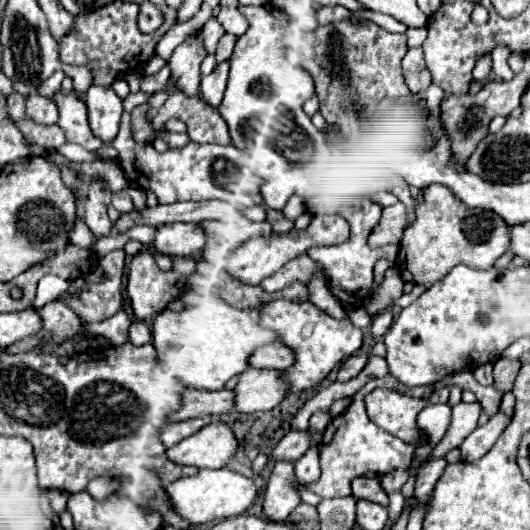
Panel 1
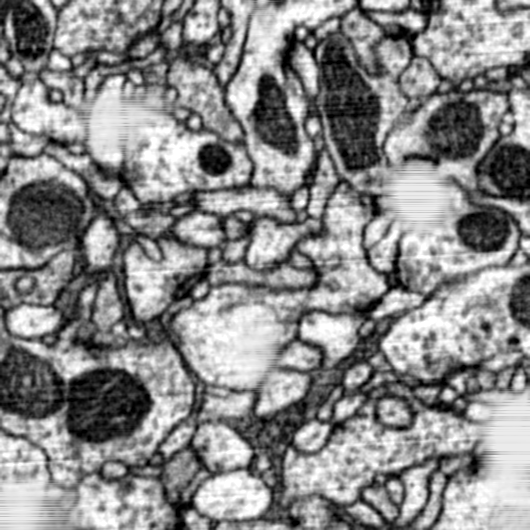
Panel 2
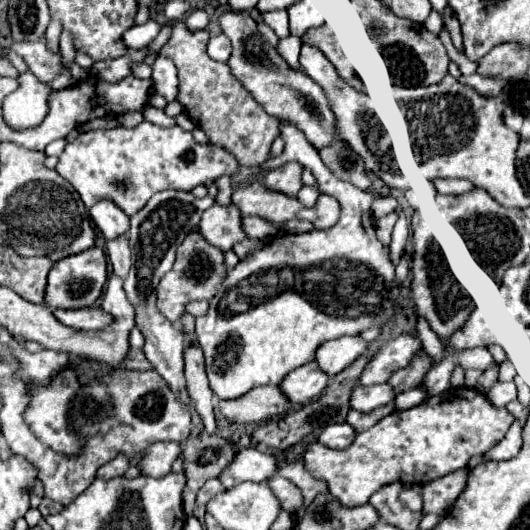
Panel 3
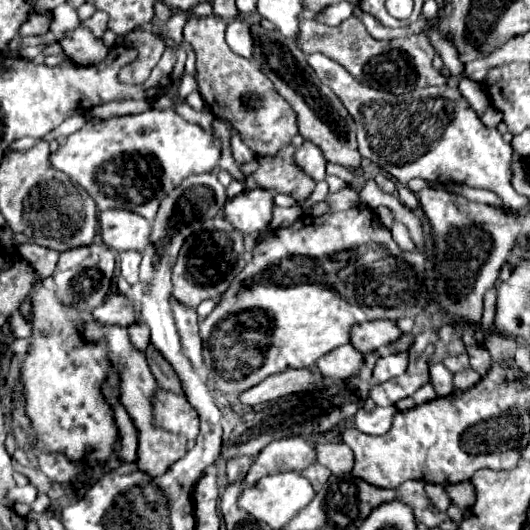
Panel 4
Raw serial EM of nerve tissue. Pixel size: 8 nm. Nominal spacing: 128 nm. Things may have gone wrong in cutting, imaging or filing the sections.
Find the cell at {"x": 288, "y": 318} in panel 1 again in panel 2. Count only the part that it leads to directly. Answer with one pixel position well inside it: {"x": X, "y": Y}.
{"x": 338, "y": 336}

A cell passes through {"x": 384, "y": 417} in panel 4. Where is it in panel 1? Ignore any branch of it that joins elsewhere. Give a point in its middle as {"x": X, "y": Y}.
{"x": 293, "y": 446}

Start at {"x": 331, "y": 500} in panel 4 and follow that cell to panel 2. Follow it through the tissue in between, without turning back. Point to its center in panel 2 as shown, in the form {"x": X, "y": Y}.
{"x": 363, "y": 513}

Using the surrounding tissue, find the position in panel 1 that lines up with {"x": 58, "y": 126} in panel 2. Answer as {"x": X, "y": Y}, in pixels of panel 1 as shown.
{"x": 56, "y": 132}

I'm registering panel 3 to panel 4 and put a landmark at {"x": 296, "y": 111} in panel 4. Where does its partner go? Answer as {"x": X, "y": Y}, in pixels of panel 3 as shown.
{"x": 283, "y": 114}

